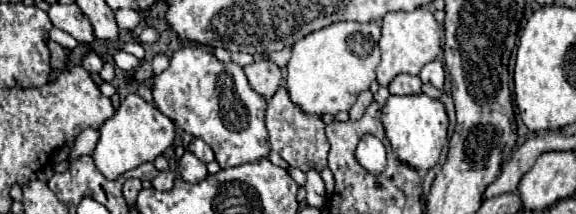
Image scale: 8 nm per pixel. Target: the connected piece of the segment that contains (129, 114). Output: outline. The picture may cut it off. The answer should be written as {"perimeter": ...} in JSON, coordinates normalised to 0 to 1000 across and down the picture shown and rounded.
{"perimeter":[[[224,439],[200,514],[200,542],[189,551],[172,598],[172,617],[175,645],[161,701],[161,748],[172,804],[189,841],[207,832],[214,804],[231,794],[252,757],[266,757],[304,654],[300,570],[290,542],[283,542],[266,486],[252,477],[241,439]]]}

